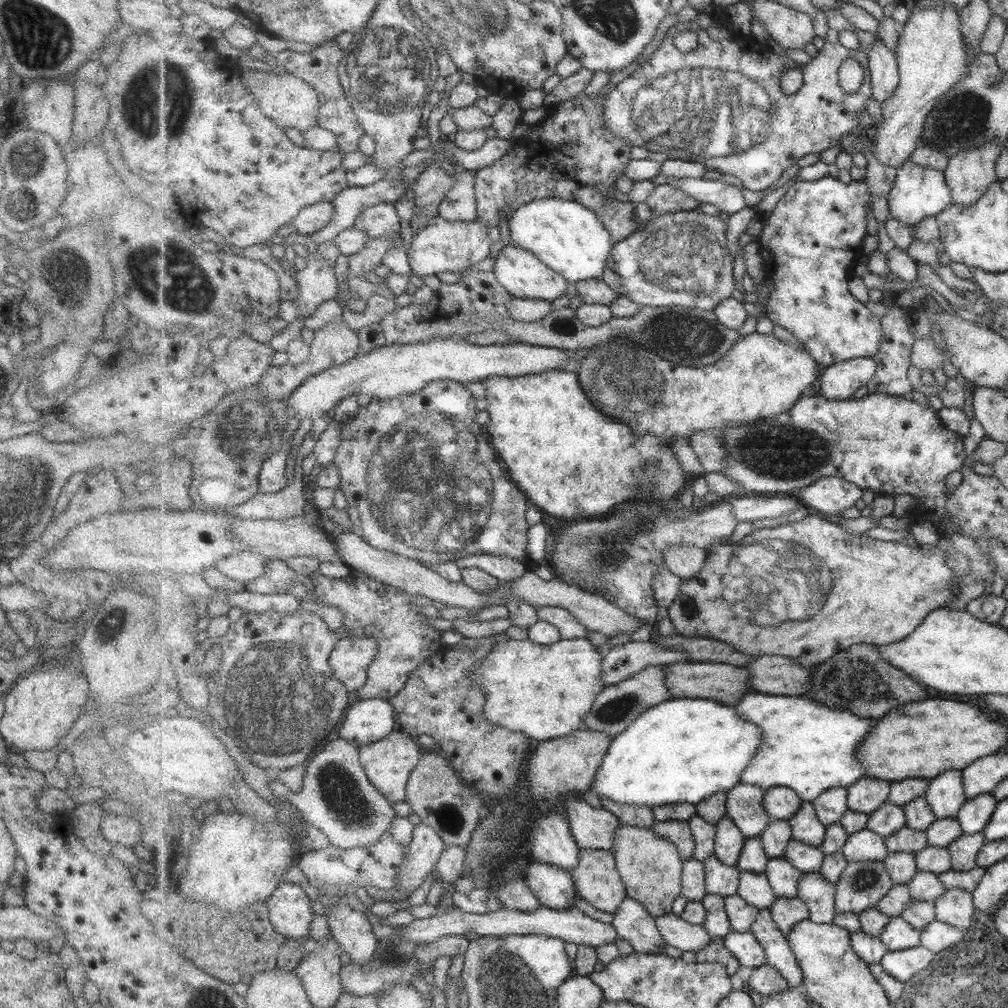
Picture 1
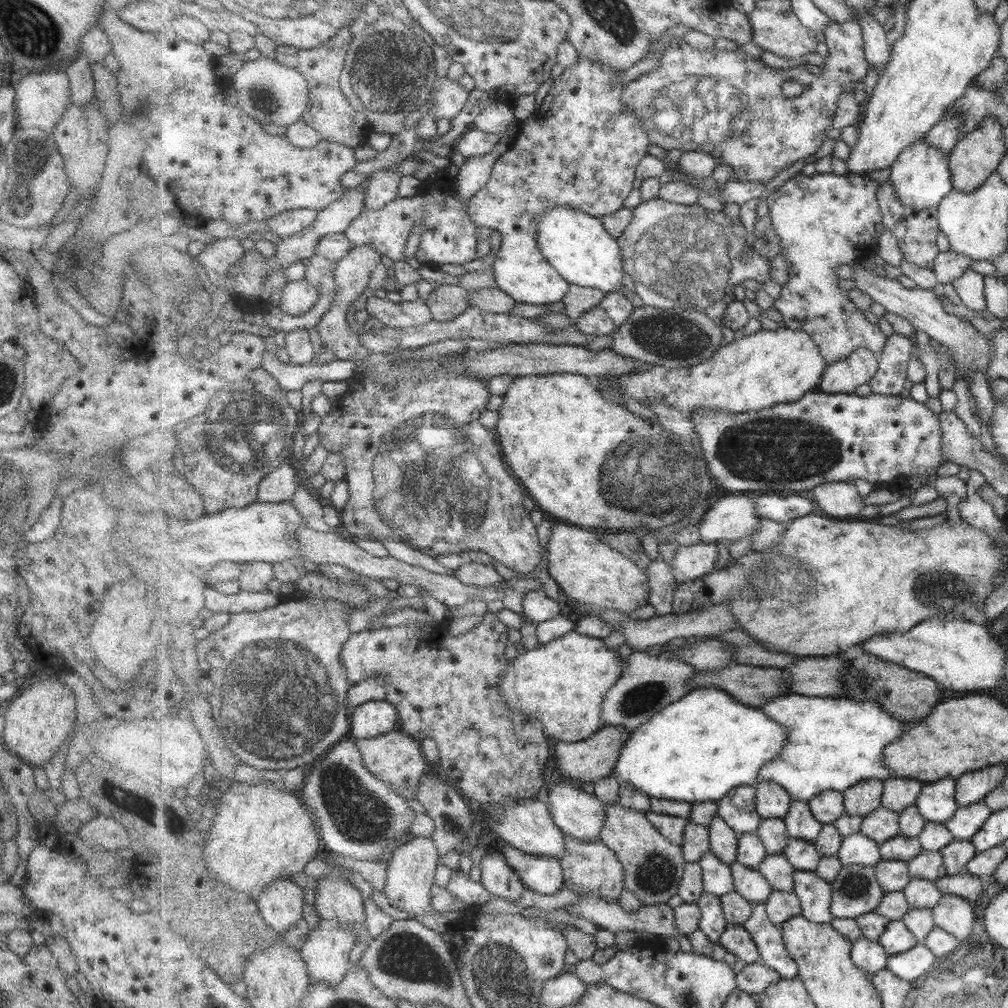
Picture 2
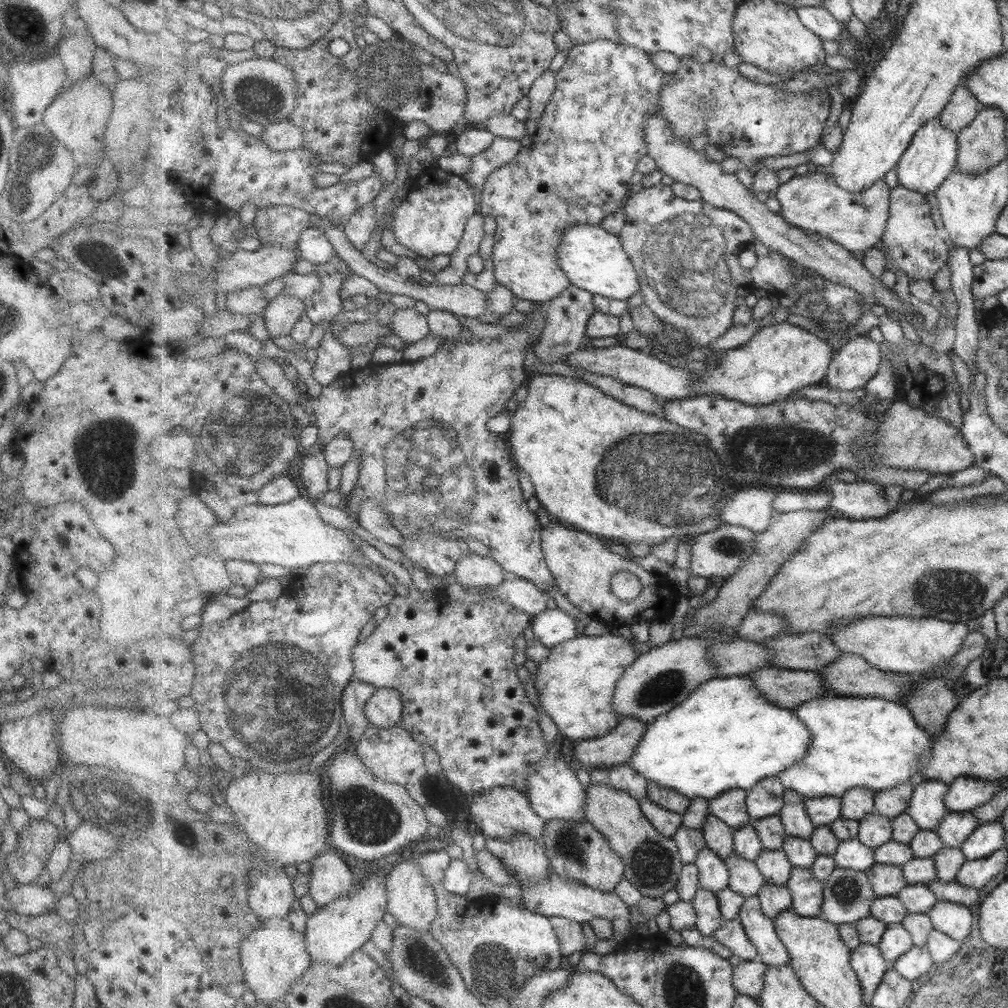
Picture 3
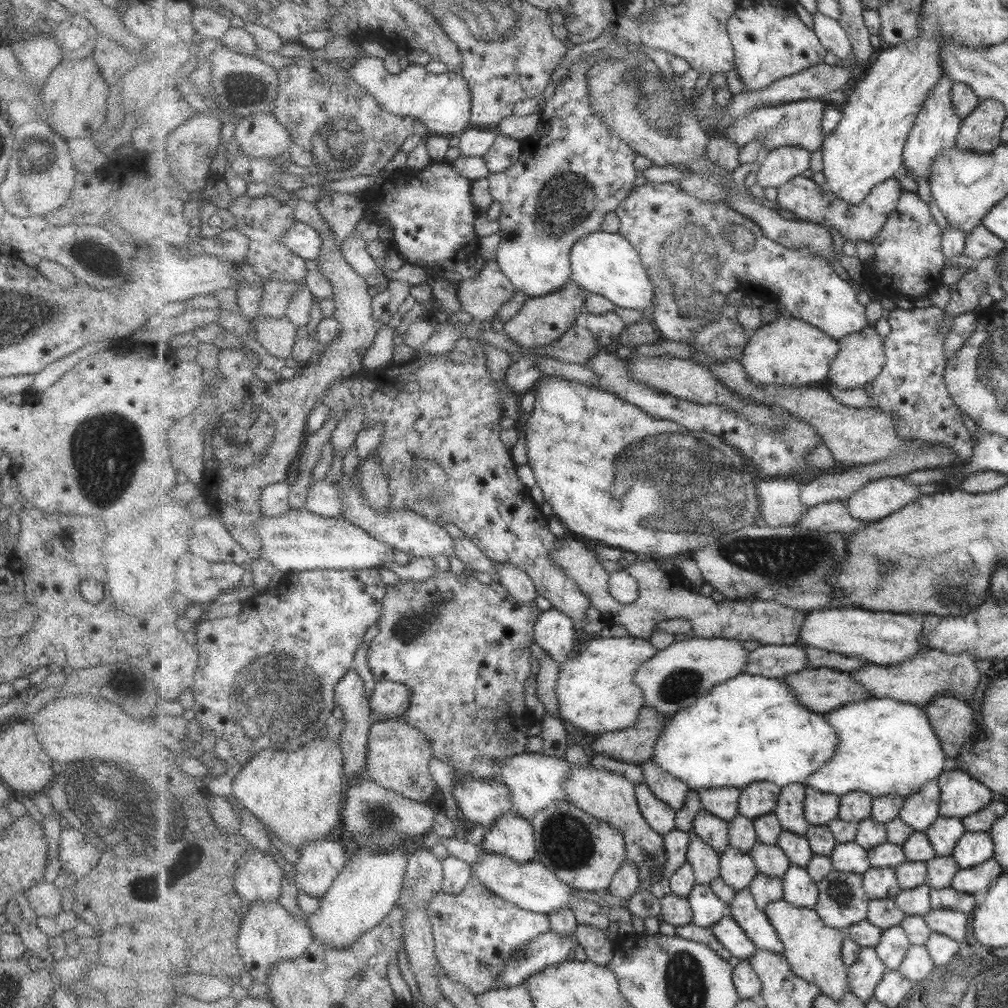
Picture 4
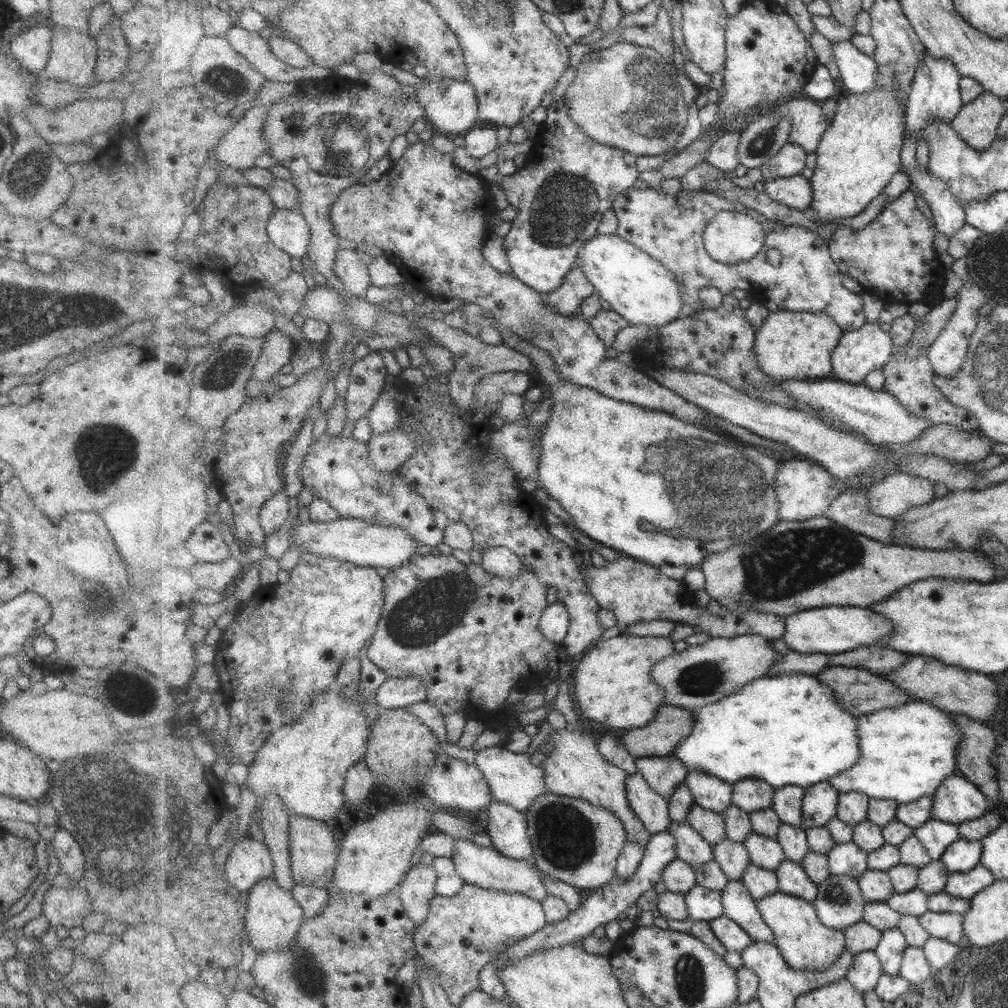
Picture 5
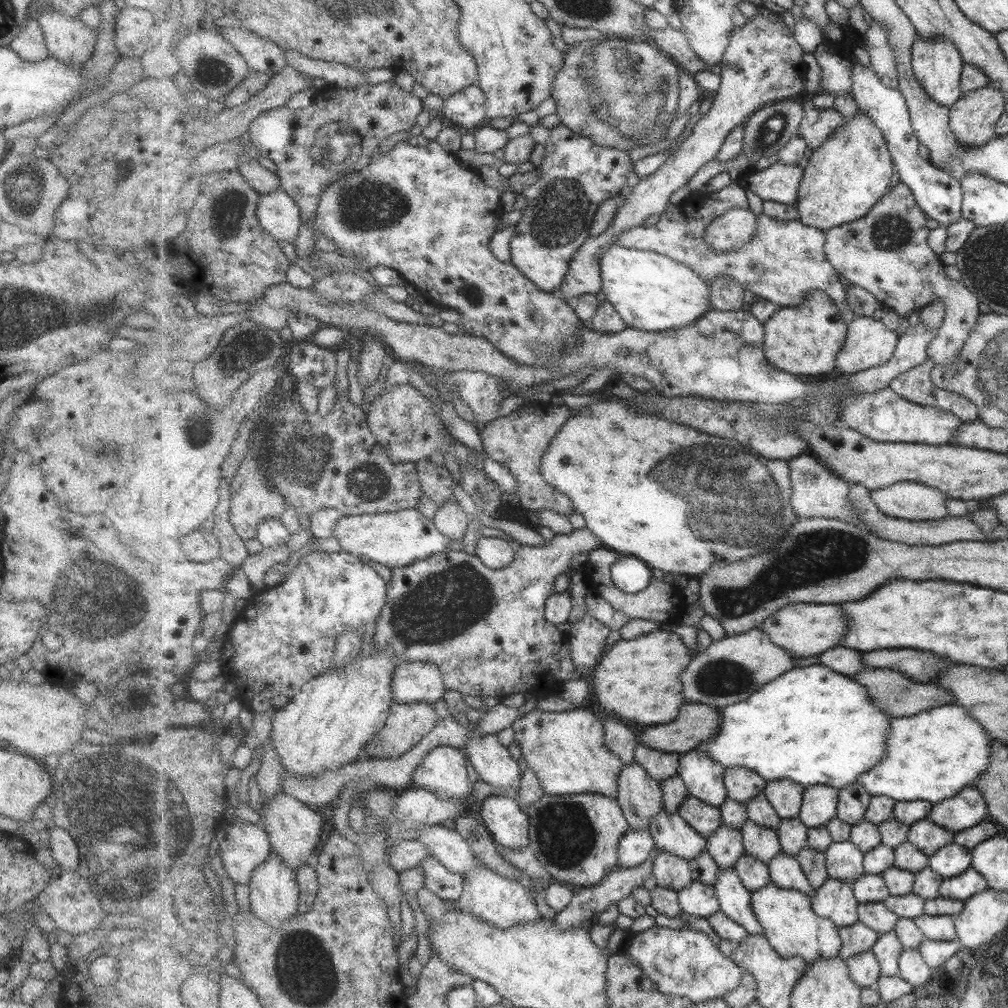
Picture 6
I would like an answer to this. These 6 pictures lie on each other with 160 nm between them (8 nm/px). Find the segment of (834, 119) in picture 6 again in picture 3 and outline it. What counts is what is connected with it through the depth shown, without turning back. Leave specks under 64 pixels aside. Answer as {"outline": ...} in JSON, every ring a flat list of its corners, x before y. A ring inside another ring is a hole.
{"outline":[[691,56,681,58,681,68,673,75,677,78,673,84,665,85,659,100,657,114,661,115,678,138,692,140,704,132,710,135,710,141,721,146,726,155,742,160,742,168,753,171,757,165,764,165,765,159,774,156,789,156,814,149,821,143,830,114,832,113,831,96,826,90,814,88,810,92,786,92,784,88,773,84,750,82,737,71,737,65,727,67,709,61,697,63]]}

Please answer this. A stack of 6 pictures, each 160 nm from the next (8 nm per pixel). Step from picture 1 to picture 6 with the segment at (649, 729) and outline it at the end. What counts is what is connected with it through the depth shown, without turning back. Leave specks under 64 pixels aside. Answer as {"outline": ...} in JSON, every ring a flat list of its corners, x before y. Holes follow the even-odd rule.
{"outline":[[819,664,789,670,785,675,779,676,779,678,773,680,773,682,765,685,765,688,761,688,761,691,755,693,751,699,743,700,727,708,721,708,720,711,724,718,723,724,721,724,721,733,717,733,717,737,713,737,711,741,707,741,705,745,701,745,701,747,698,748,698,750,712,756,713,760,724,764,727,769,729,767,750,768,767,781,791,779,806,787,824,784,825,786,839,788,839,790,856,783,860,779,860,776,863,776,866,772,871,772,887,756,887,743,889,743,889,732,891,732,893,719,891,715,881,712,881,710,873,704,873,700,871,700,867,688,863,687,863,684,857,684,857,682,853,680,853,677,839,674,839,672,835,672,835,670]]}

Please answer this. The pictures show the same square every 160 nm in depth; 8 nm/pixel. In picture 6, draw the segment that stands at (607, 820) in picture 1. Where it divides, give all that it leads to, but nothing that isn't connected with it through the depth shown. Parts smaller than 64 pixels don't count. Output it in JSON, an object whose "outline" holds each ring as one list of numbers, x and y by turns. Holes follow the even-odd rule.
{"outline":[[475,734,463,749,482,780,496,791,521,786,521,768,496,735]]}

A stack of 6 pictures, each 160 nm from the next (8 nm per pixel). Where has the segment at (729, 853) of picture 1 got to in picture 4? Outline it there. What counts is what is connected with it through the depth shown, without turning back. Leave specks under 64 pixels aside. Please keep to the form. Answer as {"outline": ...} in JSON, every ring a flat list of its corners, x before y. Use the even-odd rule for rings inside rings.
{"outline":[[705,809,694,818,694,832,720,854,724,853,730,844,728,821]]}

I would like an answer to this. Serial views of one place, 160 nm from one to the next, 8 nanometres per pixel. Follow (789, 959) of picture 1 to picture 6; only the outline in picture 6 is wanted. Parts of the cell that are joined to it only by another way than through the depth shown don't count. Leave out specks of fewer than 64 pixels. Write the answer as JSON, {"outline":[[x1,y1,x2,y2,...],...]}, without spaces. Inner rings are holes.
{"outline":[[735,868,722,869,714,884,714,889,720,902,721,911,735,922,741,924,741,926,744,926,751,935,764,934,763,925,760,923,752,907,752,892,744,885,744,881,741,880]]}

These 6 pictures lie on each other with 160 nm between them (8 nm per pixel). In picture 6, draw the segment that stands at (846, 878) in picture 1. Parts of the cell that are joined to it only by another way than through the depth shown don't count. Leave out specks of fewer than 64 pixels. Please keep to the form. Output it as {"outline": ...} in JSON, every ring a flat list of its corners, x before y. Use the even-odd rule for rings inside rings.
{"outline":[[833,878,827,879,812,897,814,911,819,916,833,920,840,928,858,922,860,903,853,883]]}

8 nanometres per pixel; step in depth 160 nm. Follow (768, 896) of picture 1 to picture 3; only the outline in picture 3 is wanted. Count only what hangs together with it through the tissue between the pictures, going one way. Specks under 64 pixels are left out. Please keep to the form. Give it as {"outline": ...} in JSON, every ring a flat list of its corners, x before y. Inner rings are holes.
{"outline":[[736,852,725,861,730,872,728,886,744,897,758,896,767,880,756,861,747,860]]}

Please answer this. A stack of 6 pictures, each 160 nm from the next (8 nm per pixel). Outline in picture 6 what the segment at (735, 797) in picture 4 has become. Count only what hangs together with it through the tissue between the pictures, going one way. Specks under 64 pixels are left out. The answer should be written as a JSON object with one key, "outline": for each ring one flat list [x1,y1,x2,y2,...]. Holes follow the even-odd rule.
{"outline":[[695,750,680,756,678,774,686,782,691,795,720,808,728,800,724,781,726,769,706,752]]}

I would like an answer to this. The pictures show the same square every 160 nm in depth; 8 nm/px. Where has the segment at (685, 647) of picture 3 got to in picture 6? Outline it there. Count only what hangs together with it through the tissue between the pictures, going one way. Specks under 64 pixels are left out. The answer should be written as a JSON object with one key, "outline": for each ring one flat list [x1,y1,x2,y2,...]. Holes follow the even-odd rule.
{"outline":[[760,628,724,636,713,641,705,651,697,653,681,675,685,700,688,703,709,704,717,708,738,704,751,699,761,688,765,688,765,685,795,669,795,658,788,649,775,644]]}

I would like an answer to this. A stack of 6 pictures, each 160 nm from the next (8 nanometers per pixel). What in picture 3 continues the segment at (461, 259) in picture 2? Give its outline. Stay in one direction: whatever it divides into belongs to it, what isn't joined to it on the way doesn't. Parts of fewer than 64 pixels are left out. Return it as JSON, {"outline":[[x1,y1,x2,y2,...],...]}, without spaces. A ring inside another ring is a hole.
{"outline":[[429,168,415,188,396,209,392,231,396,240,424,259,451,256,463,239,469,220,478,213,478,197,464,177,442,168]]}

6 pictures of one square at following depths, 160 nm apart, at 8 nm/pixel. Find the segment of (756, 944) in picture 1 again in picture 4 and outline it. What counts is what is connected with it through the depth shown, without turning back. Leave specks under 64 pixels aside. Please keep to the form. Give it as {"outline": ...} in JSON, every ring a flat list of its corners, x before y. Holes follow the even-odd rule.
{"outline":[[727,913,712,926,715,936,739,960,749,960,758,950,758,946,748,937,734,917]]}

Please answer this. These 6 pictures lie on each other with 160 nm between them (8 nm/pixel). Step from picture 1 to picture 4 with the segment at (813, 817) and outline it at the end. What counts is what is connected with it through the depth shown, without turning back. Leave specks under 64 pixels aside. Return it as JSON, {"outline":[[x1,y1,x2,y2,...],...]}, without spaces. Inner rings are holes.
{"outline":[[790,784,782,787,780,800,774,812,784,829,800,835,805,835,811,826,806,819,804,808,806,792,805,784]]}

